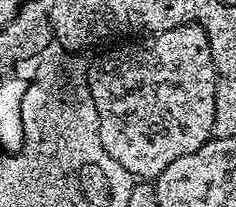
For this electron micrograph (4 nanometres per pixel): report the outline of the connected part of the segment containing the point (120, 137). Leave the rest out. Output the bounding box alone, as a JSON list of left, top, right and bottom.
[87,24,219,179]

